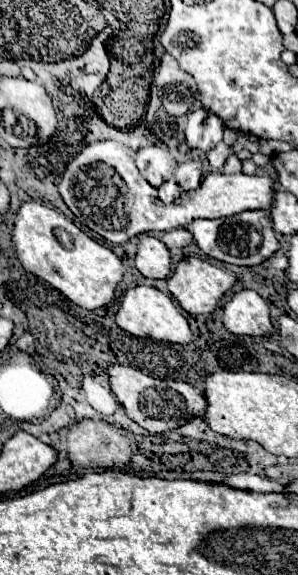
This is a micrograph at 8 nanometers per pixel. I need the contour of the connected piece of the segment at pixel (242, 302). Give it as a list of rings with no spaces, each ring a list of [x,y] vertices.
[[[241,290],[225,304],[223,324],[233,334],[271,336],[275,332],[269,306],[255,290]]]

